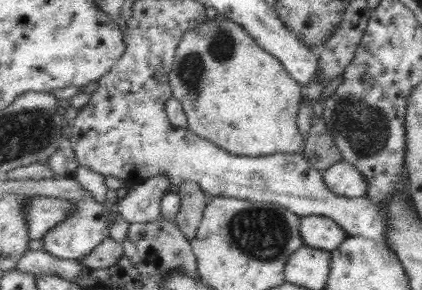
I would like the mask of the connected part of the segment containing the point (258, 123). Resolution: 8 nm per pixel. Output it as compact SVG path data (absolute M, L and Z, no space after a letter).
M228 18L221 21L214 21L212 19L184 34L182 41L178 45L173 70L170 72L170 85L173 88L173 97L182 103L184 111L186 111L189 123L188 128L200 137L210 139L210 141L219 148L222 147L222 149L234 155L254 157L272 155L278 152L298 154L302 153L305 149L306 137L304 137L304 134L302 134L300 128L298 128L299 111L303 104L302 84L290 75L290 72L284 67L284 64L282 64L281 59L278 59L277 56L266 51L265 48L257 42L257 39L254 39L254 36L250 35L249 31L246 31L246 28L242 24L236 23Z

